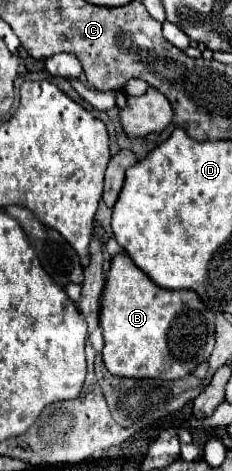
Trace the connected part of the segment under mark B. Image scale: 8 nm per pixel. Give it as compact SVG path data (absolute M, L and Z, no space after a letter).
M118 253L112 257L110 261L110 269L108 269L108 275L106 275L106 283L104 283L104 289L102 289L102 295L100 295L100 327L102 327L102 335L104 335L104 349L102 349L102 361L106 365L106 369L112 373L112 375L118 375L118 377L134 377L134 379L168 379L168 381L174 381L174 379L182 379L186 375L192 373L192 369L200 363L204 363L212 349L214 349L214 313L208 311L208 307L200 301L200 297L192 291L168 291L168 289L162 289L158 287L154 281L148 279L146 273L142 273L134 263L132 259L126 255L126 253Z

